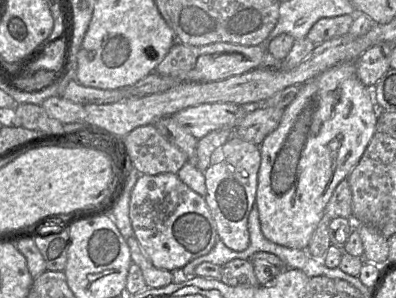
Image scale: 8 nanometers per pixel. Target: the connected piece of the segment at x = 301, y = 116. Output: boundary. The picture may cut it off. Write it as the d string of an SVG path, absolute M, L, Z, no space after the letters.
M355 61L339 63L300 86L295 99L284 109L279 126L271 132L259 146L261 164L258 173L258 186L255 203L259 211L261 231L266 239L288 248L307 249L317 226L325 215L325 208L334 190L340 182L347 179L351 171L357 166L367 146L377 132L378 118L379 113L374 98L374 88L365 86L358 78Z

